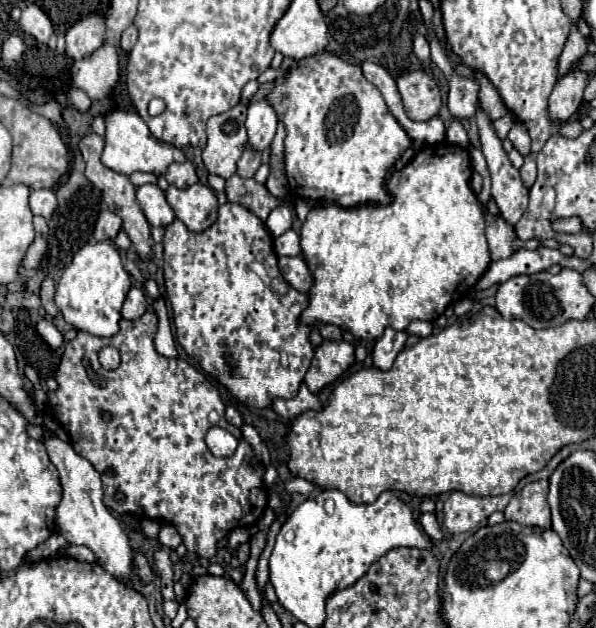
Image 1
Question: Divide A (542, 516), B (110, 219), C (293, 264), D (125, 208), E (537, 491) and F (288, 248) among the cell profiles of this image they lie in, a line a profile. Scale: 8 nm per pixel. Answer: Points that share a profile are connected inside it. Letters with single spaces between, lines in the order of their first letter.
A E
B
C
D
F

